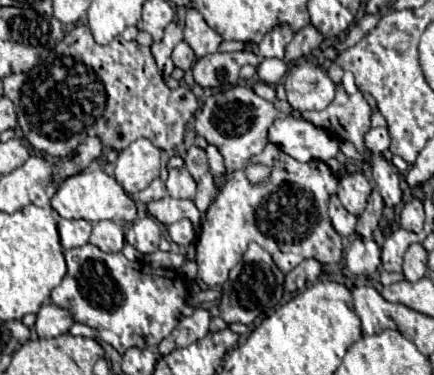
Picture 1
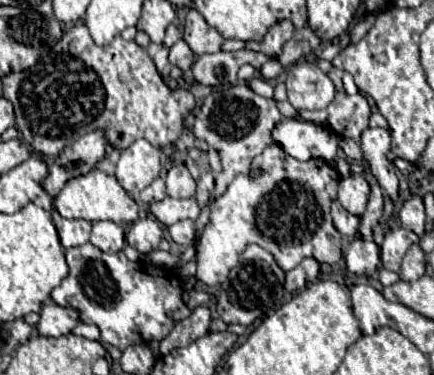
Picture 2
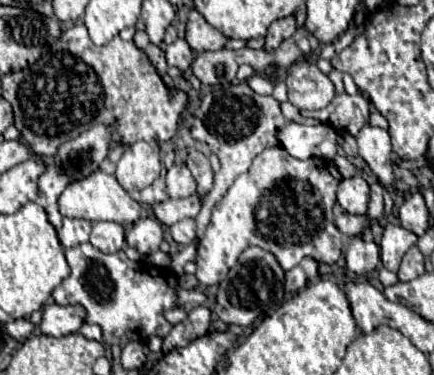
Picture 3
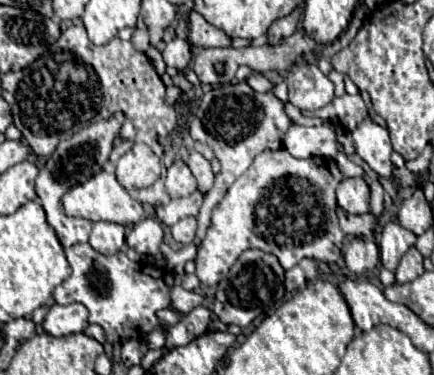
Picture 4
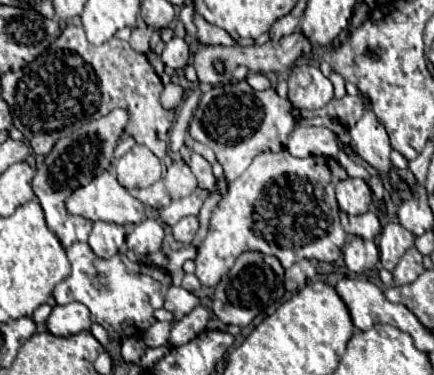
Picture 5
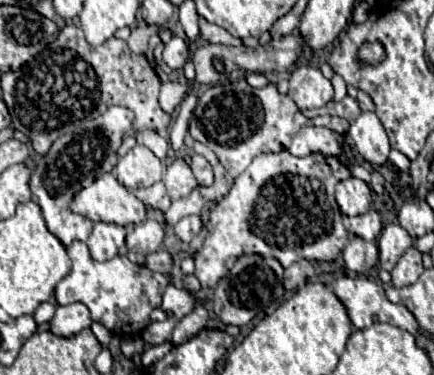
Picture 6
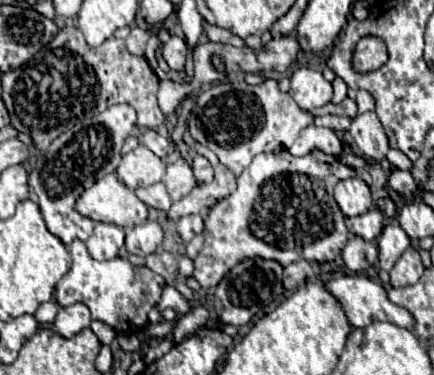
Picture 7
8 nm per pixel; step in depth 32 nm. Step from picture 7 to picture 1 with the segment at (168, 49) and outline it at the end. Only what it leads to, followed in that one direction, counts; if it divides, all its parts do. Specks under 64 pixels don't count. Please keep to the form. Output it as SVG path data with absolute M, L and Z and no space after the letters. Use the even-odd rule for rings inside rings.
M178 42L172 50L172 62L176 68L182 68L186 72L196 62L196 54L192 52L192 48L186 42Z

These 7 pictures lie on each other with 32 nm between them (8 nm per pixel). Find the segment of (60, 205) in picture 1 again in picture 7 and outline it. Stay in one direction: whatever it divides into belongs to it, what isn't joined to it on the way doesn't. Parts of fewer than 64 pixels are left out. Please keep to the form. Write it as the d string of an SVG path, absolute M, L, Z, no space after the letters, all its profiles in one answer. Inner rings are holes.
M108 174L88 188L78 198L76 210L96 222L110 222L122 228L142 224L148 218L148 206L116 174Z

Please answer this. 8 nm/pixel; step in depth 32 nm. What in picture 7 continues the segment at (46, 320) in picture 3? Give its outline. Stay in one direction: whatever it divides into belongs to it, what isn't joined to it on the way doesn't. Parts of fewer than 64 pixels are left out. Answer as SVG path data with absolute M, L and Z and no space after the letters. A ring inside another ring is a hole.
M72 304L68 308L60 308L58 316L52 324L52 328L62 334L64 338L72 338L76 336L80 330L88 328L92 322L88 306L86 304Z

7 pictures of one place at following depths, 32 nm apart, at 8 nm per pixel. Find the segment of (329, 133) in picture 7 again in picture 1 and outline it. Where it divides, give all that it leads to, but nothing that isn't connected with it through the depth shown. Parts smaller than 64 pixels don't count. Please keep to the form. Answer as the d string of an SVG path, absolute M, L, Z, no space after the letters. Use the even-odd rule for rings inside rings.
M284 116L274 122L270 128L270 142L300 162L328 162L340 150L338 138L324 132L324 128L316 128L312 122L294 116Z

